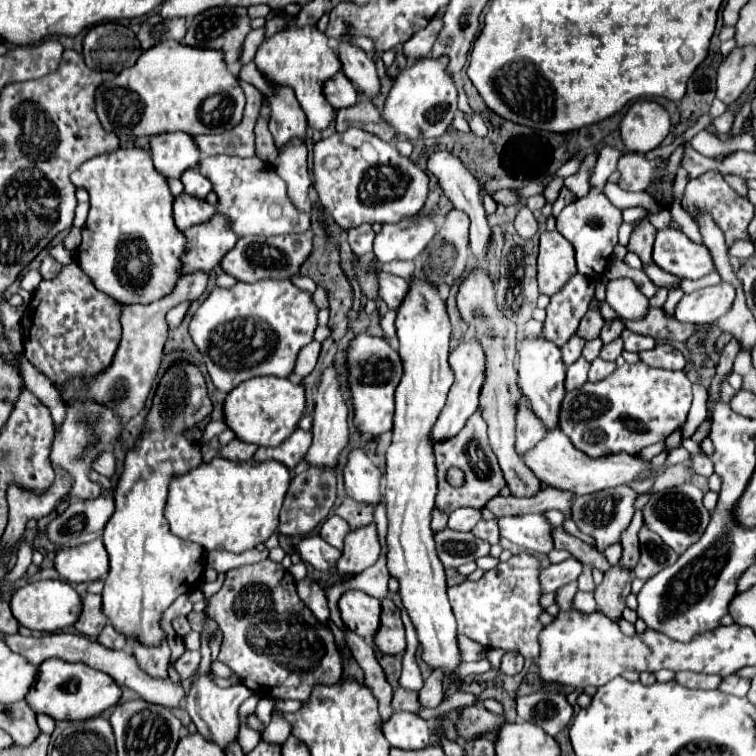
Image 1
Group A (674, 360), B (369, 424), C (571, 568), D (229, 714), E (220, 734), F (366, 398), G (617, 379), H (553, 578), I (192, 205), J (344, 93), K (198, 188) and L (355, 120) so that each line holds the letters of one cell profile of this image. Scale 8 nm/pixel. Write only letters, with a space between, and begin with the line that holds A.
A
B F
C H
D E
G
I
J
K
L

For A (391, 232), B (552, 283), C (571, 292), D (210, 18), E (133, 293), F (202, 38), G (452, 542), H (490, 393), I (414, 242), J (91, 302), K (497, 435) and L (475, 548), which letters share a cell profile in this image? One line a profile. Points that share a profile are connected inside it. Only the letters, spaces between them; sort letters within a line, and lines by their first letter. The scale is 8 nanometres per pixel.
A I
B
C
D F
E
G L
H K
J

